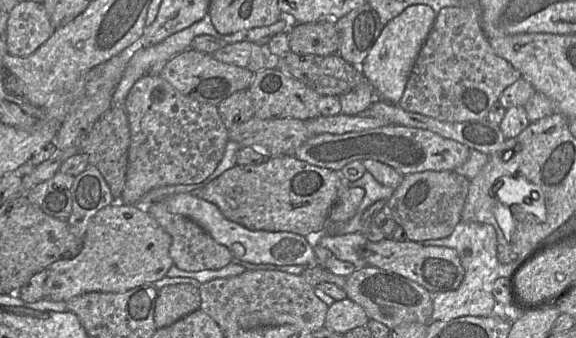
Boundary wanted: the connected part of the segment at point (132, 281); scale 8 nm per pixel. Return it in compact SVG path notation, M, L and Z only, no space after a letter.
M116 201L91 219L83 237L82 250L75 258L61 259L47 267L43 299L67 302L85 293L120 293L156 282L174 265L169 253L171 242L171 236L144 206Z

